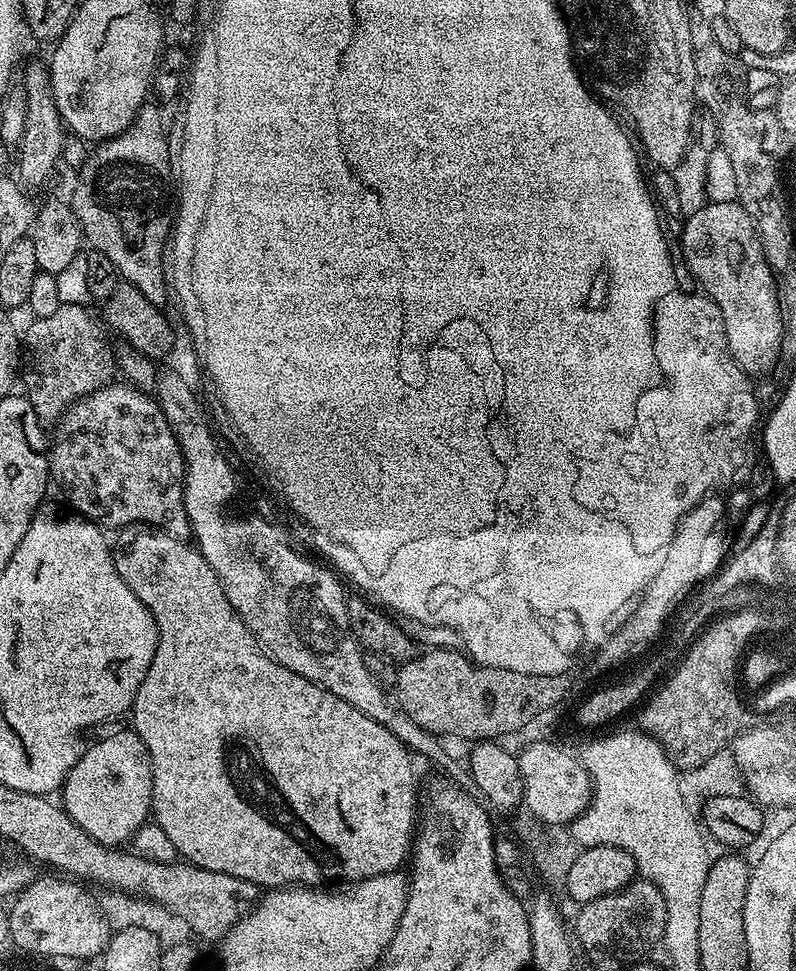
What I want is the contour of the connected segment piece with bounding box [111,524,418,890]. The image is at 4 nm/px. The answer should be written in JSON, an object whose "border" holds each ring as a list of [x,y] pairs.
{"border":[[[130,524],[126,528],[119,529],[115,536],[116,544],[114,540],[111,545],[114,566],[122,580],[138,596],[138,601],[142,602],[142,606],[146,606],[146,610],[153,616],[153,620],[157,624],[158,642],[156,643],[156,653],[150,662],[150,670],[146,670],[146,678],[142,678],[142,686],[138,686],[138,694],[132,703],[130,717],[132,716],[131,727],[142,738],[142,742],[150,754],[150,766],[152,767],[151,815],[154,817],[155,824],[162,826],[162,830],[166,830],[166,835],[170,837],[170,842],[174,842],[177,853],[187,863],[194,864],[197,868],[218,870],[218,874],[230,874],[234,878],[246,878],[246,882],[259,884],[261,889],[264,890],[279,890],[285,886],[324,886],[327,885],[324,884],[327,880],[355,882],[368,880],[371,876],[384,876],[388,872],[397,871],[401,867],[400,863],[403,860],[405,863],[409,859],[410,849],[414,844],[414,825],[418,820],[418,812],[416,816],[416,776],[412,773],[414,756],[413,753],[409,752],[408,747],[398,738],[394,738],[394,734],[390,730],[386,730],[386,726],[374,722],[374,718],[366,718],[366,714],[362,714],[362,710],[354,710],[354,706],[350,706],[350,702],[342,702],[342,698],[330,694],[330,690],[326,690],[322,686],[302,678],[302,674],[294,674],[294,670],[290,670],[278,663],[277,660],[272,659],[260,647],[259,642],[252,637],[252,631],[241,622],[240,615],[230,606],[230,602],[222,590],[222,582],[218,582],[218,574],[214,574],[214,570],[210,570],[210,562],[206,562],[206,558],[202,558],[200,549],[193,546],[188,540],[180,540],[177,536],[170,535],[169,532],[155,528],[153,524]]]}

